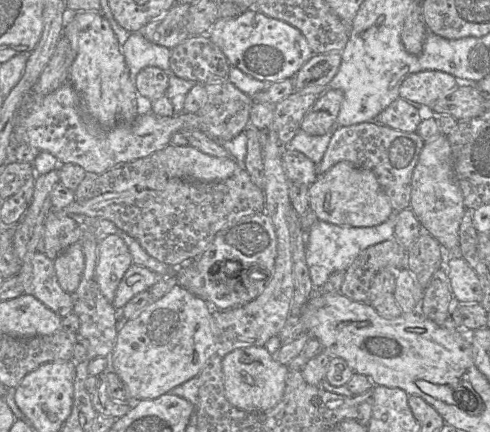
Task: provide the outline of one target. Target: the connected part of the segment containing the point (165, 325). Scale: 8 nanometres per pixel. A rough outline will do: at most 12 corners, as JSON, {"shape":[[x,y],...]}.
{"shape":[[176,284],[118,328],[110,369],[131,401],[198,376],[212,307]]}

